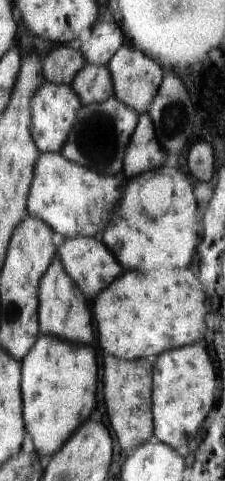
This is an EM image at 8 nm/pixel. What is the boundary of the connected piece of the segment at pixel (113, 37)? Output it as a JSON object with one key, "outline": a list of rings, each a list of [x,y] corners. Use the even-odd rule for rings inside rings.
{"outline":[[[115,23],[96,25],[91,29],[90,39],[81,46],[87,64],[107,64],[126,42],[125,35]]]}

